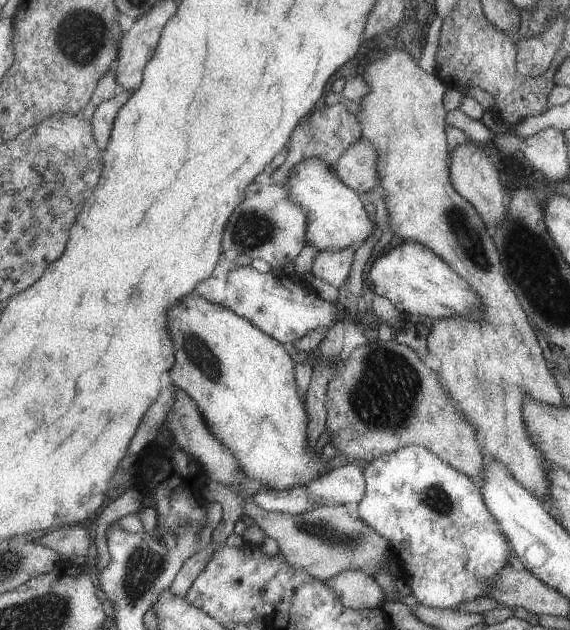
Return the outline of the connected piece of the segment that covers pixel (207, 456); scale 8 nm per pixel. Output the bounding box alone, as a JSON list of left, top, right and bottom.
[166,390,246,486]

